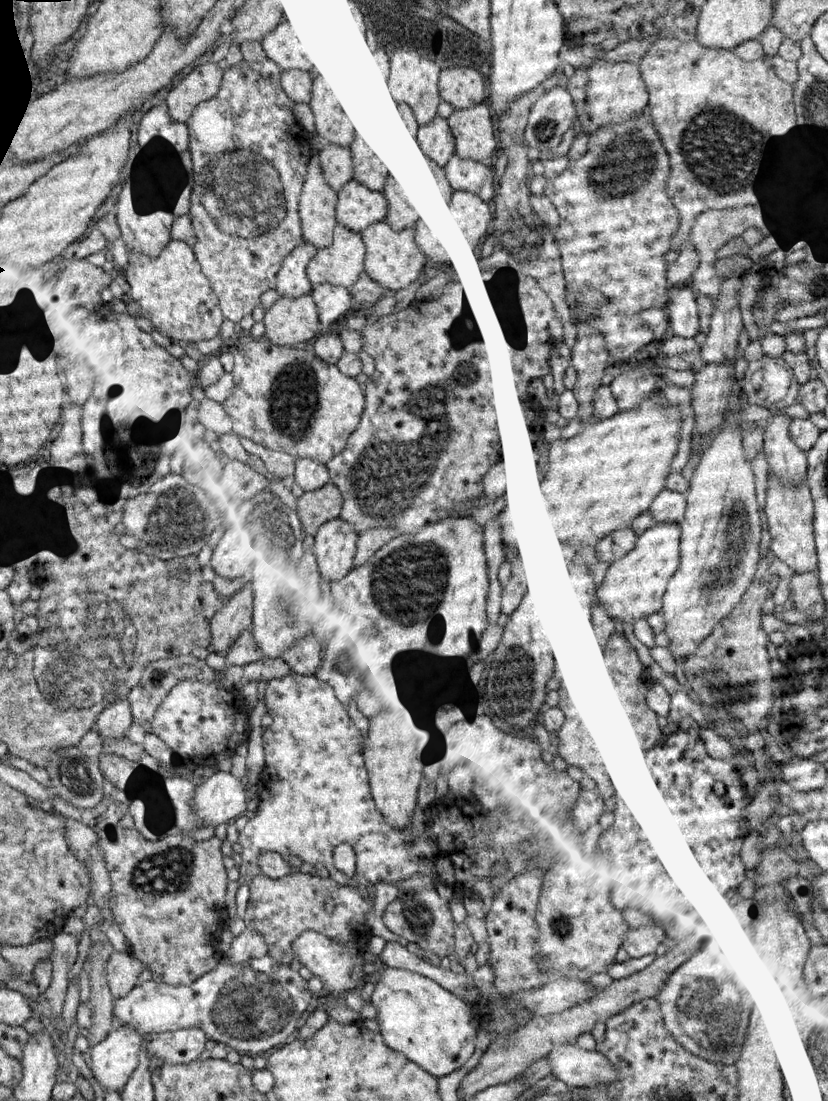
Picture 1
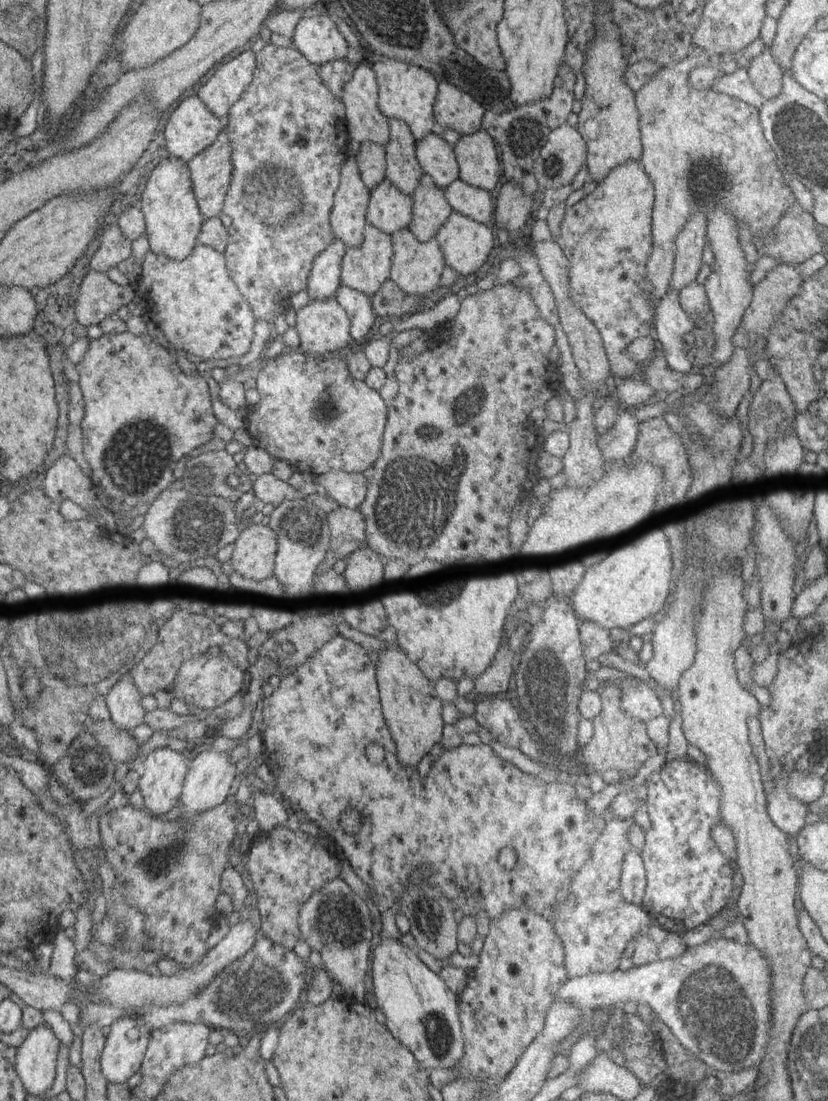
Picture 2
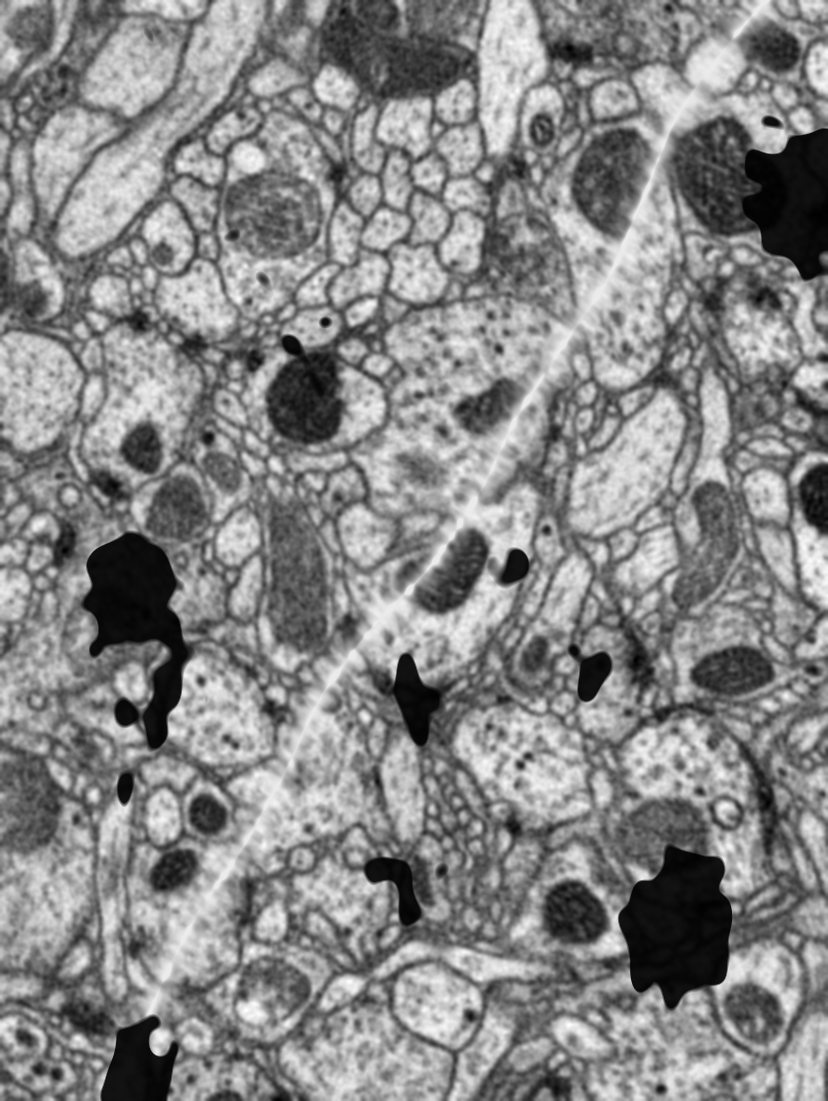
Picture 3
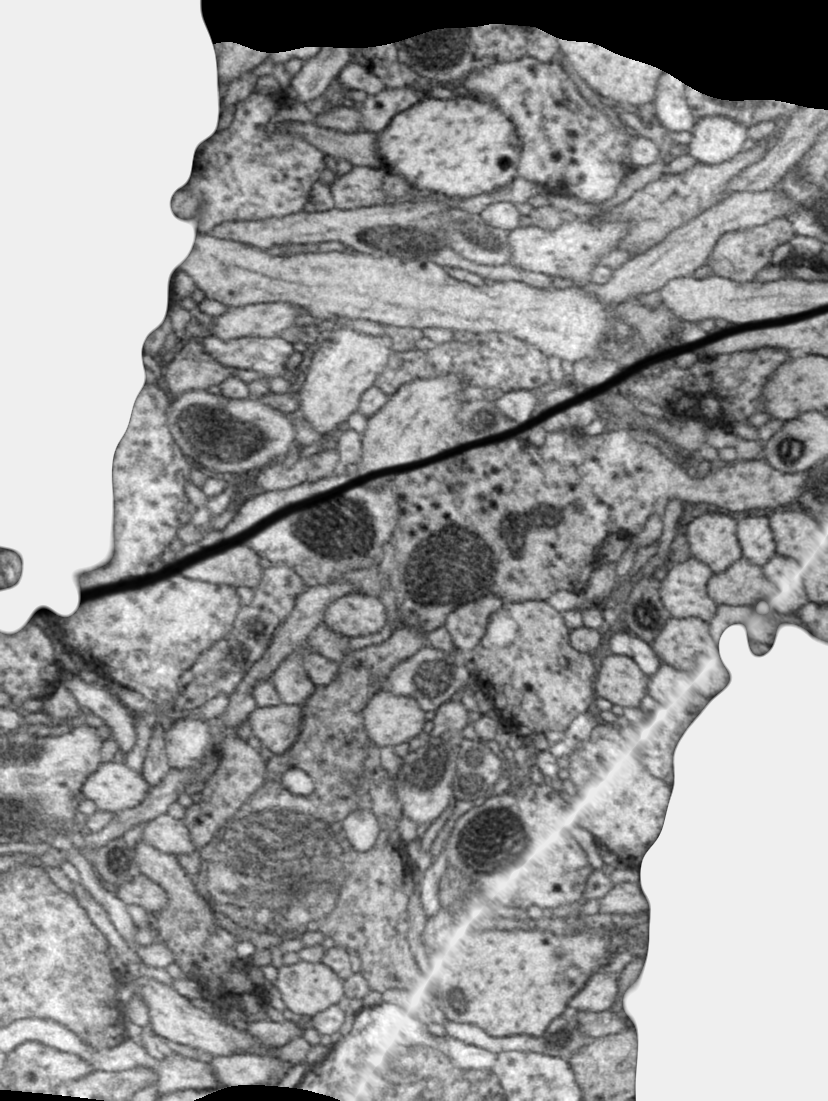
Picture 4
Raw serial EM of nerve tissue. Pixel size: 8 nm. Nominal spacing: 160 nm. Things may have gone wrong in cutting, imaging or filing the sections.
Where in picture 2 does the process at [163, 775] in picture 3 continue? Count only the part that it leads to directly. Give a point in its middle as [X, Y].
[120, 746]

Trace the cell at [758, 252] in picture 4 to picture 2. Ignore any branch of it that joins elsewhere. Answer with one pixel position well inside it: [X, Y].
[796, 237]

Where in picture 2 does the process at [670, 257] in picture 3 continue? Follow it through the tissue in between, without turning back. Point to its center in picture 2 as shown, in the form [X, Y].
[607, 235]

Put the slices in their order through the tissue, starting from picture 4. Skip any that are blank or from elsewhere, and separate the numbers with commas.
4, 2, 1, 3

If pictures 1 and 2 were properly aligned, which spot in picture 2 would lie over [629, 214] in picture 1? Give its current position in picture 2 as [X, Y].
[625, 243]

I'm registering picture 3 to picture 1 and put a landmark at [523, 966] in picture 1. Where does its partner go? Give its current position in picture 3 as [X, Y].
[534, 942]

